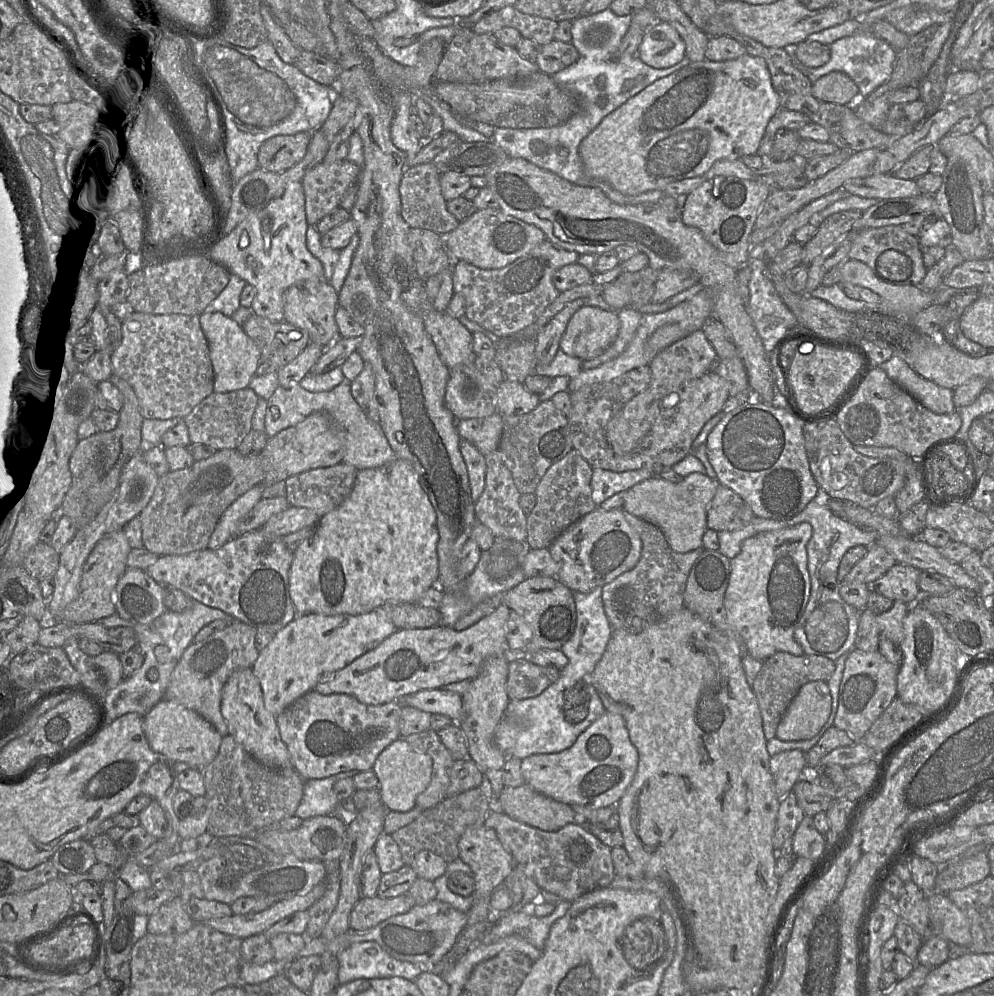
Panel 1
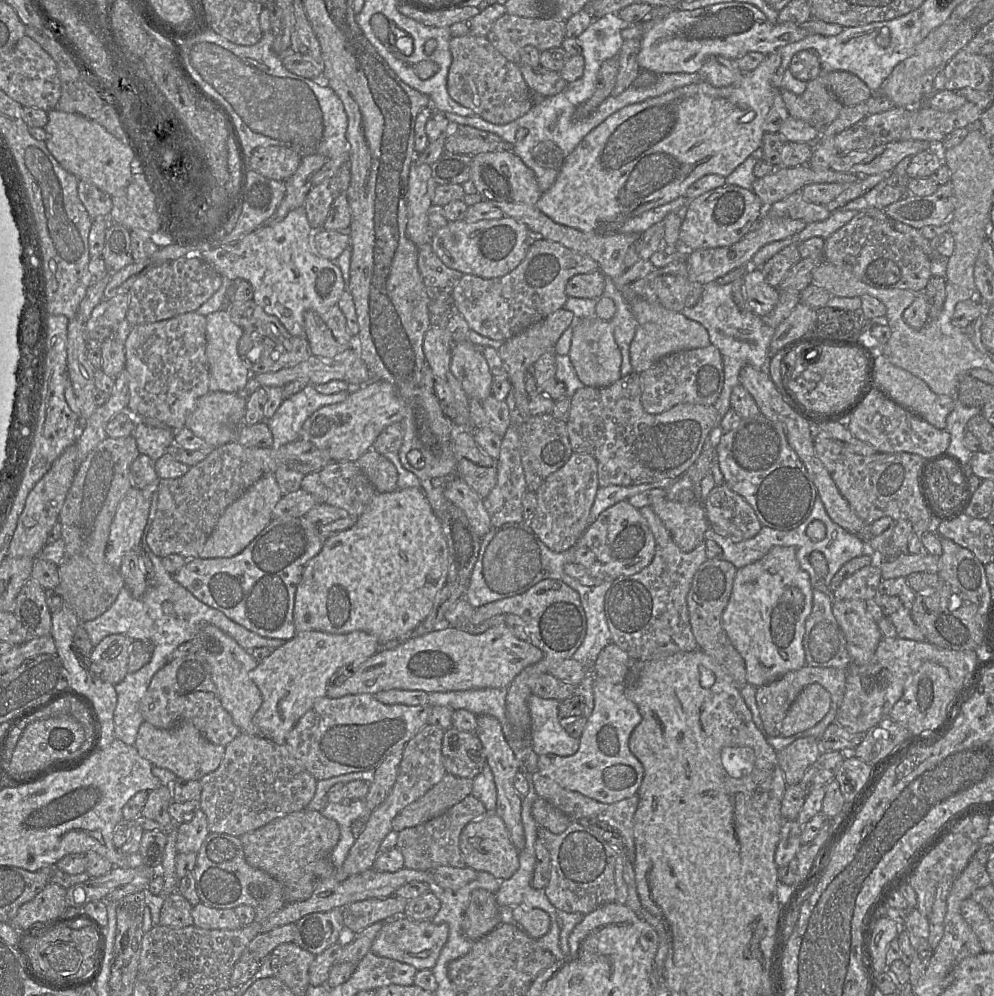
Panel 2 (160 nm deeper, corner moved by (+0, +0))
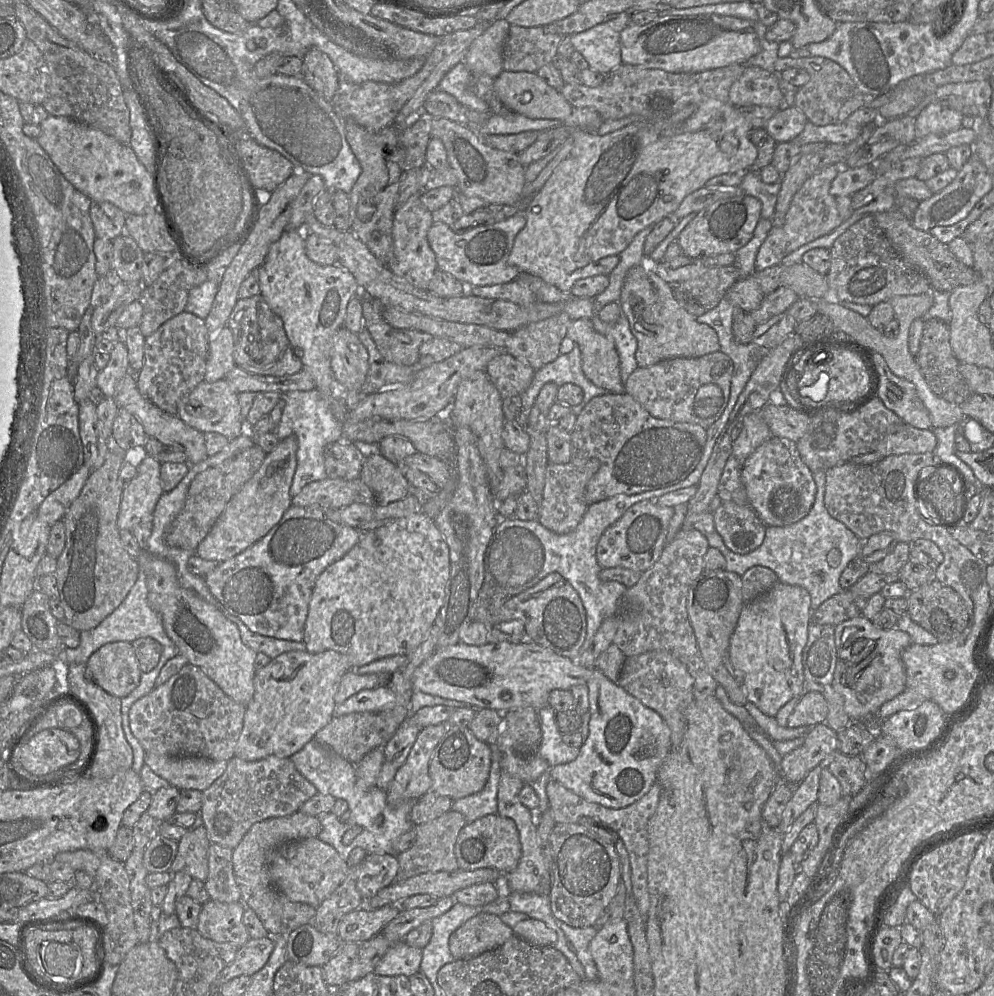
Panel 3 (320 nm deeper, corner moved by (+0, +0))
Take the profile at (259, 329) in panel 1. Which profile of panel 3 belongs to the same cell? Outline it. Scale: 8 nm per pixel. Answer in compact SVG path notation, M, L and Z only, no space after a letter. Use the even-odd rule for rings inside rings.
M261 295L239 299L227 326L233 334L234 361L239 368L271 376L292 375L302 370L303 363L288 340L283 320L269 307Z

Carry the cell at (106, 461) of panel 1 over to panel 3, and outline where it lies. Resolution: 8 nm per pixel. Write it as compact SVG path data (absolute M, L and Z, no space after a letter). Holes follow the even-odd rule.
M110 447L104 464L90 472L79 496L73 501L62 521L66 529L66 543L63 552L57 559L55 576L58 582L59 596L65 612L65 622L78 631L95 628L109 616L125 599L135 584L139 564L124 549L117 527L118 513L123 492L119 471L124 463L123 449Z

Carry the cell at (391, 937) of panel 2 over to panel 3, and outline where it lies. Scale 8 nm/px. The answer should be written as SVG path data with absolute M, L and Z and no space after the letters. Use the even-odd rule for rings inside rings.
M404 940L394 943L378 962L374 973L381 976L411 975L420 971L423 949L409 946Z

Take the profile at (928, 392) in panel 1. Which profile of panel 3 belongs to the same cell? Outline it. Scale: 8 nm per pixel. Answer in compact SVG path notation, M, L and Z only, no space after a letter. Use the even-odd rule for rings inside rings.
M874 354L874 361L880 374L878 397L885 407L913 427L933 430L930 414L914 384L896 376L880 354Z

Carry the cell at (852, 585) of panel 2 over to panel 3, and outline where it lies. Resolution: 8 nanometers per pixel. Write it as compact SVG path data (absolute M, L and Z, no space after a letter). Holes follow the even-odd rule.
M842 589L813 611L812 622L835 627L846 620L861 616L868 599L849 589Z

